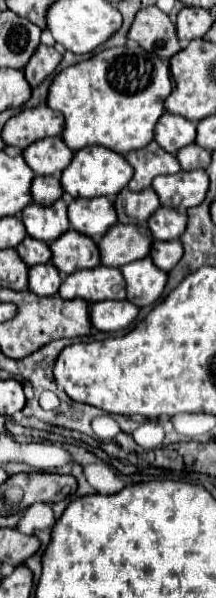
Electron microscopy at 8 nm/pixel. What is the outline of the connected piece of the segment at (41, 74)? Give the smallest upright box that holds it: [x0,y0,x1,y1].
[23,44,61,88]

